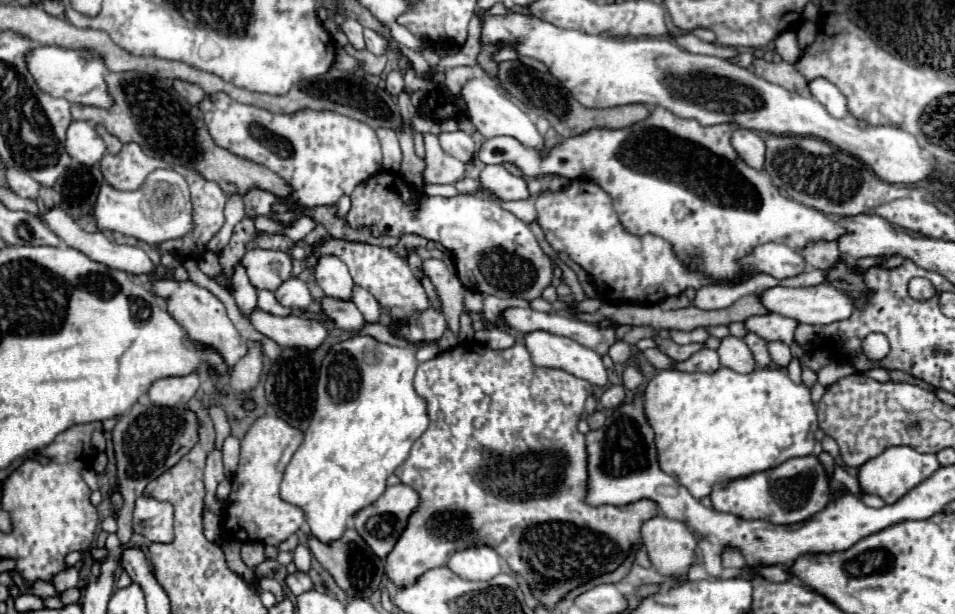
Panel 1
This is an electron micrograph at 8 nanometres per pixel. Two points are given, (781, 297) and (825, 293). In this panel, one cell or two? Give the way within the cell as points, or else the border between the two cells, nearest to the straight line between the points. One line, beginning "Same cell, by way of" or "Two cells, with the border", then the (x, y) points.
Same cell, by way of (806, 298), (818, 299), (824, 292)

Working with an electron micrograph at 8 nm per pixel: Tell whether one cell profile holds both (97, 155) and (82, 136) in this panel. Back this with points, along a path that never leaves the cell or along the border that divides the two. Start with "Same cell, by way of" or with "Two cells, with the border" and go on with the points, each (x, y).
Same cell, by way of (89, 146)

